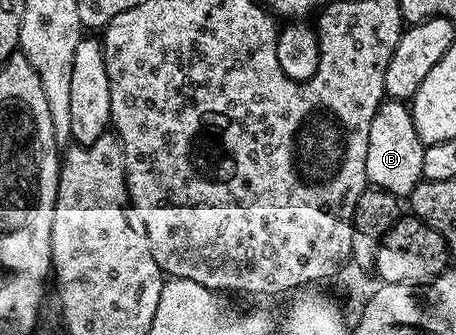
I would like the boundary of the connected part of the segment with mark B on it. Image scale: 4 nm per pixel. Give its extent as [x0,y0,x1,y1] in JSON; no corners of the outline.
[366,99,425,199]

